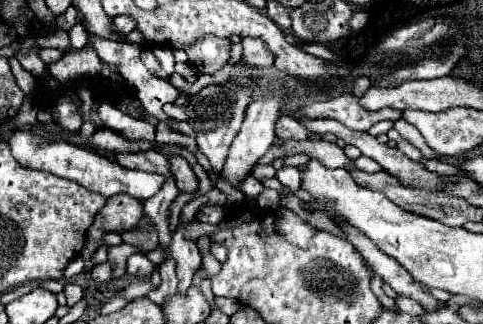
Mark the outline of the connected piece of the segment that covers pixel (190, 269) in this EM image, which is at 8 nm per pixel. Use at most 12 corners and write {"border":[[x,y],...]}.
{"border":[[178,225],[170,253],[176,261],[180,293],[192,285],[202,263],[196,241]]}

